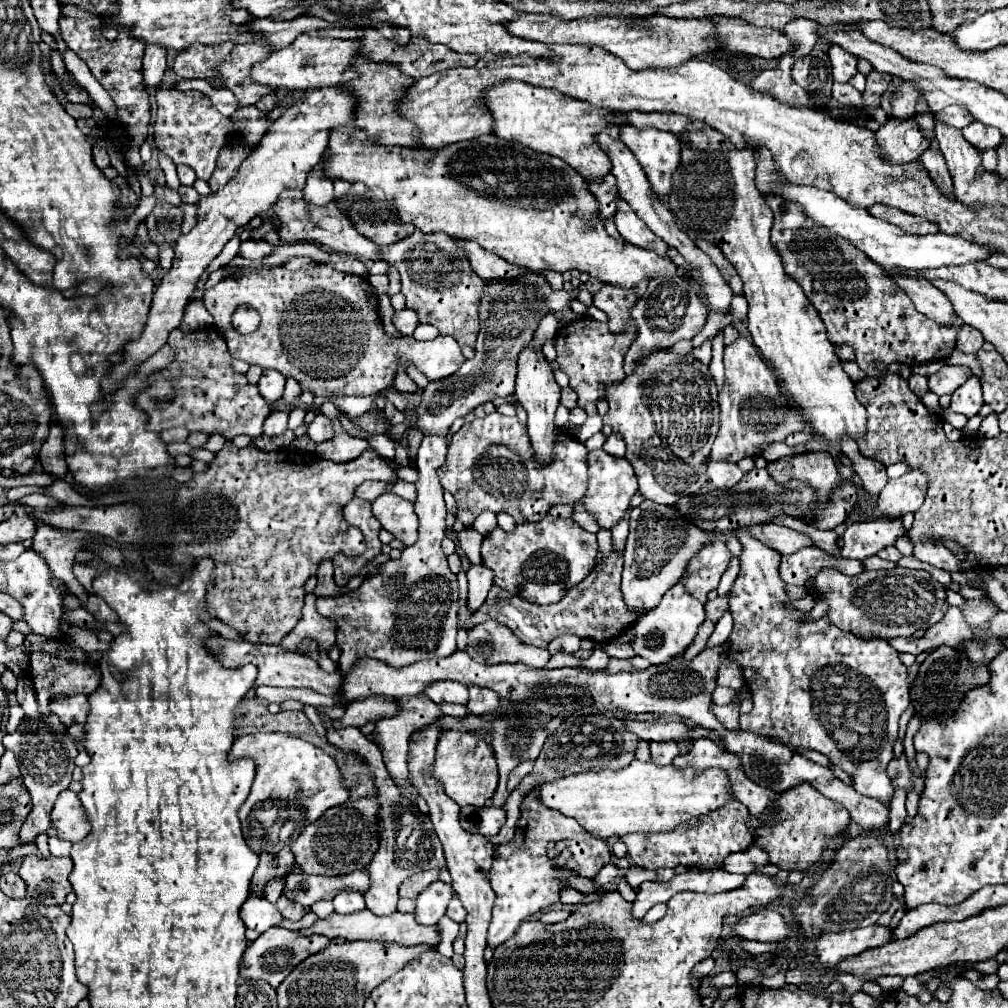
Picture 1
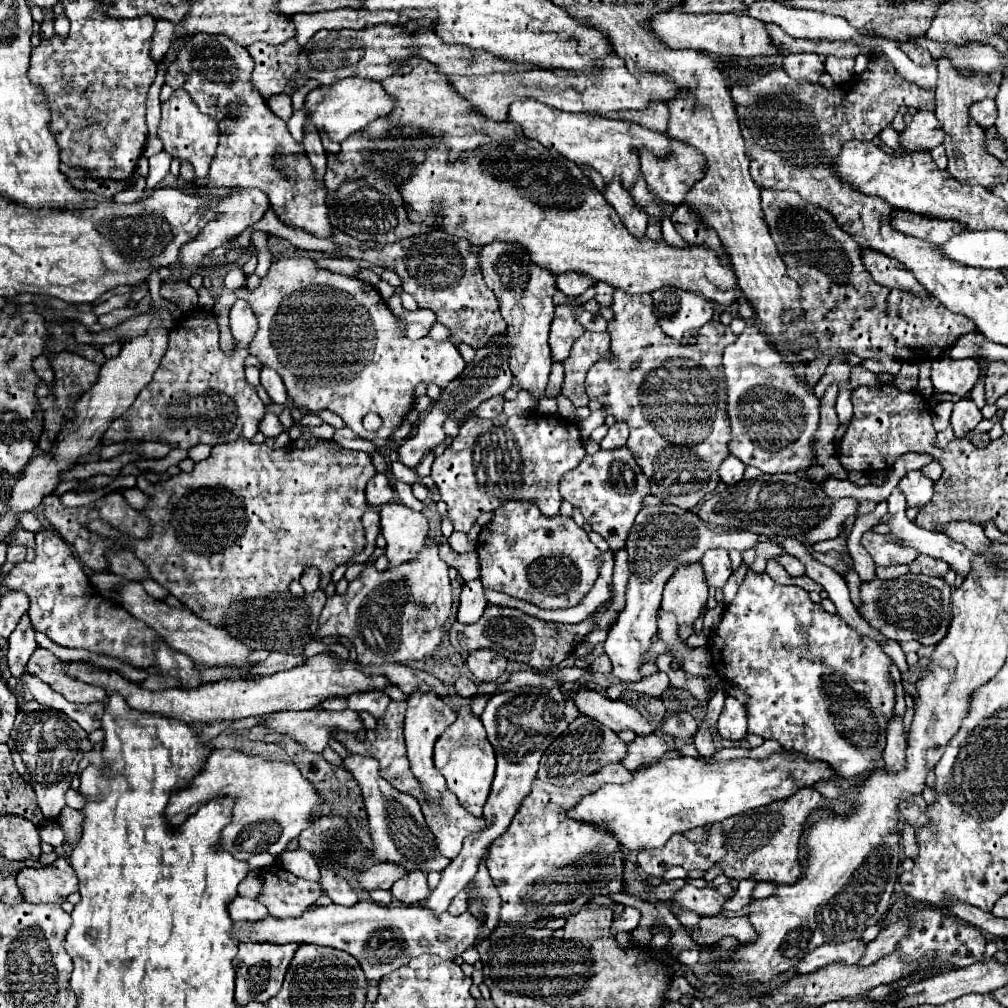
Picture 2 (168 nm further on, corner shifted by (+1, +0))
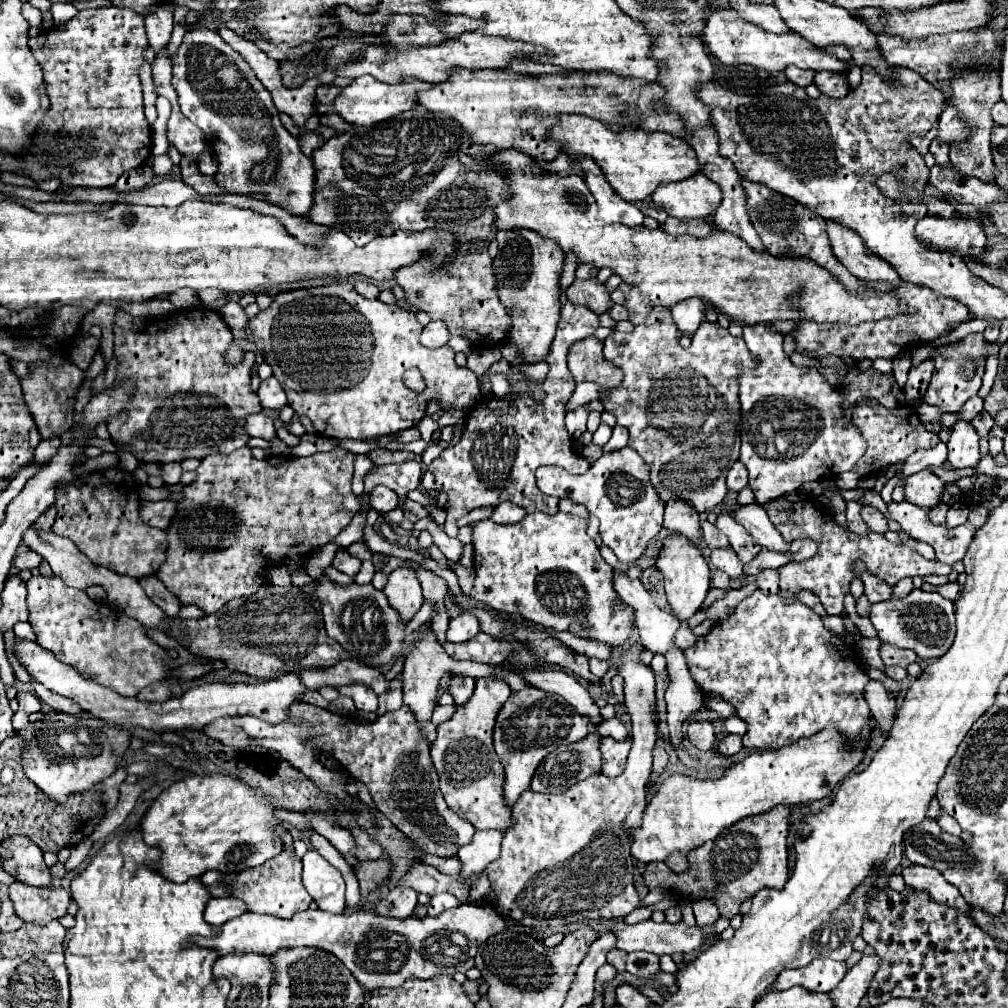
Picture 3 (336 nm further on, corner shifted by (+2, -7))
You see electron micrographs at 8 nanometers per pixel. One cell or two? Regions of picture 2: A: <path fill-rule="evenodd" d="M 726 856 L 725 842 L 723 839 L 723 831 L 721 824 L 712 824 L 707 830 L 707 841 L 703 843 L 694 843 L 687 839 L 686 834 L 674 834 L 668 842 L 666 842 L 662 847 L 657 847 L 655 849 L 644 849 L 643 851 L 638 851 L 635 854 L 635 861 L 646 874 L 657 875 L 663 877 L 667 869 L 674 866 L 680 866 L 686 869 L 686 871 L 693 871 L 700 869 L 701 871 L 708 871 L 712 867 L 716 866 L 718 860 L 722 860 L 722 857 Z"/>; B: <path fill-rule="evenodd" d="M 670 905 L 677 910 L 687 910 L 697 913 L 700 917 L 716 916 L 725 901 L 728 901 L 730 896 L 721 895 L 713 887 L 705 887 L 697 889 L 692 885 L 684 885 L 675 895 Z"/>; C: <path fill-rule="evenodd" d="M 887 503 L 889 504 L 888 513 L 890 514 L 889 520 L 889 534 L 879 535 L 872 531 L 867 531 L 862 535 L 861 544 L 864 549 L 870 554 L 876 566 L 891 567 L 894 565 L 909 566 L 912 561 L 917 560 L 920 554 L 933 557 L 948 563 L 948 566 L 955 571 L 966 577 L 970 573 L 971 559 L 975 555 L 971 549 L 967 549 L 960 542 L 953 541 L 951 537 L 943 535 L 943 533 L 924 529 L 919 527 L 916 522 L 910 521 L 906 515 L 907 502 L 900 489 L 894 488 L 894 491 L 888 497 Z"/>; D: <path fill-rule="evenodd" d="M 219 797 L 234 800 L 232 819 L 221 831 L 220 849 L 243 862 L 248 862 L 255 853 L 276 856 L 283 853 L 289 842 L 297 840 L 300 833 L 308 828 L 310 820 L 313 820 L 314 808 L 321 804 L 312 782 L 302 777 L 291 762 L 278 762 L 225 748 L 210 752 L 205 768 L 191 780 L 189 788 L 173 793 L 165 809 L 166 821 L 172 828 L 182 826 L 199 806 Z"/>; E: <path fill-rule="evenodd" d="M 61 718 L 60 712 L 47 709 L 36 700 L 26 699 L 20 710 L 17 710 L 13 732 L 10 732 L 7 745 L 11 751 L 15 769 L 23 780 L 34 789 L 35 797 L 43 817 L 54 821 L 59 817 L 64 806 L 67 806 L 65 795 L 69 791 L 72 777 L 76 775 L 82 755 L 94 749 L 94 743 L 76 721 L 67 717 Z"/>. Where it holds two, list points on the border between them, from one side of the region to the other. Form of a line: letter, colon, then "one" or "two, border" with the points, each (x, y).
A: one
B: one
C: two, border (889, 534), (904, 544), (915, 548), (920, 553)
D: one
E: one

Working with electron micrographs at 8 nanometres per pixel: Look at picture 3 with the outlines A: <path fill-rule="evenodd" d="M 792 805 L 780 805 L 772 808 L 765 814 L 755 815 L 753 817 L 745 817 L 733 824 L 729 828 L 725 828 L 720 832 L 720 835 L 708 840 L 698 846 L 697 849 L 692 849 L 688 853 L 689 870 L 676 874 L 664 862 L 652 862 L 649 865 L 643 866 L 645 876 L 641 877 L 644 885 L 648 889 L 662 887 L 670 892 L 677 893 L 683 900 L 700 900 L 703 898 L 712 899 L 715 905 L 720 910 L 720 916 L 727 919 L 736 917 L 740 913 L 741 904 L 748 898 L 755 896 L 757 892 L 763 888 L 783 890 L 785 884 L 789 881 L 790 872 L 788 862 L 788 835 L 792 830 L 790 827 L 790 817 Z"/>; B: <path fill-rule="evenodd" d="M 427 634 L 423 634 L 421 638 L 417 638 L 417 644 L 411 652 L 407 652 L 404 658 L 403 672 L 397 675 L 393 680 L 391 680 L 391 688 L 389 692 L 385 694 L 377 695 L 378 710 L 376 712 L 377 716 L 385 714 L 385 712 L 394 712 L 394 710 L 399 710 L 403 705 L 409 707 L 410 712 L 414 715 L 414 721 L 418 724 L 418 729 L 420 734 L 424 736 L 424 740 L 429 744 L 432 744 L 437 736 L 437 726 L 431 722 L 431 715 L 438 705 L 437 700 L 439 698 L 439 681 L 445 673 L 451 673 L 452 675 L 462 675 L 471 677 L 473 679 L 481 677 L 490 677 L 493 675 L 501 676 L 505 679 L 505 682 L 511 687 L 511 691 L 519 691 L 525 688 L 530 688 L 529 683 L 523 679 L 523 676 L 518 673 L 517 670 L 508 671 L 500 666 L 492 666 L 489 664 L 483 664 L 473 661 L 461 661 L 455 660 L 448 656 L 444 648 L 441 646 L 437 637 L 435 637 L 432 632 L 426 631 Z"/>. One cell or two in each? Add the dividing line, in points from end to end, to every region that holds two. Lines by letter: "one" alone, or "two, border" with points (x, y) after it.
A: one
B: two, border (400, 673), (402, 679), (402, 701), (404, 704)

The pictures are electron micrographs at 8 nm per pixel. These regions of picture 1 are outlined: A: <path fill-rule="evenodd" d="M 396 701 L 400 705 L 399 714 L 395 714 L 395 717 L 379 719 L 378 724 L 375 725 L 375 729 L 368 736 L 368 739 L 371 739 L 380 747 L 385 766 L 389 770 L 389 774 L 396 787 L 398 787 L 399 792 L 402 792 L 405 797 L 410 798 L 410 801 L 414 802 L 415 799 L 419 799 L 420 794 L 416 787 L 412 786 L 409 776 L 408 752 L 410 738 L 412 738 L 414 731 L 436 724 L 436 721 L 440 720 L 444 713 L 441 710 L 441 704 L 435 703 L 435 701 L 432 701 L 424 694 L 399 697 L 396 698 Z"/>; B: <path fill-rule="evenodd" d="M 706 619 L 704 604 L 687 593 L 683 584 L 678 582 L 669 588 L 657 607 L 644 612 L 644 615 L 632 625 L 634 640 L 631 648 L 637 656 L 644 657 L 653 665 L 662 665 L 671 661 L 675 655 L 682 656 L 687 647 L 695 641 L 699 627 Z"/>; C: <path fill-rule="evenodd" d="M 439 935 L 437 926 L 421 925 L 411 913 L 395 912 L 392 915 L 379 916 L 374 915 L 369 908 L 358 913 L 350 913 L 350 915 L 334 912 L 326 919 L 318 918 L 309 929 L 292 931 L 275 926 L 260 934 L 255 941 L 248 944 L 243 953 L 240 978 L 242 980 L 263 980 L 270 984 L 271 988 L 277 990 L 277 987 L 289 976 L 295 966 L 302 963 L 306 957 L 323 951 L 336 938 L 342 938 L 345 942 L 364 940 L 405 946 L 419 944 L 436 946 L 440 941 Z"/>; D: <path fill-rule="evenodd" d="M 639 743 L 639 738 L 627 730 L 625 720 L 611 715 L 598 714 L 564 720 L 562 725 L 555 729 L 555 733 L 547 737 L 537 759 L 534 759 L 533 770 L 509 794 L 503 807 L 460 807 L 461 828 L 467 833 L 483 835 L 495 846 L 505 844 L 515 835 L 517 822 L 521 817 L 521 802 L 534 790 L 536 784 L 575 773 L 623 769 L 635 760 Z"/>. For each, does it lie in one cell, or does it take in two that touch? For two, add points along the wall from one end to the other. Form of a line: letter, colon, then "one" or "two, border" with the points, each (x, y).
A: one
B: one
C: two, border (299, 930), (306, 934), (319, 933), (331, 940)
D: two, border (502, 807), (505, 812), (504, 822), (499, 832), (488, 838)

